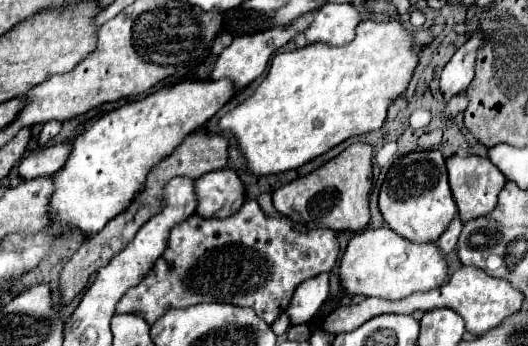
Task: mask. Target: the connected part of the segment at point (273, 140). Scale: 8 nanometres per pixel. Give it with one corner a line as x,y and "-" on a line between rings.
365,20
357,28
357,38
349,44
327,46
323,42
315,42
297,50
279,52
273,56
271,70
259,84
257,92
227,112
221,118
219,128
237,136
251,174
267,176
299,168
351,136
379,130
387,118
389,106
405,94
423,48
423,44
415,44
413,32
409,32
399,20

